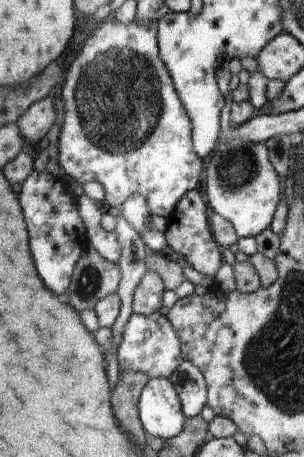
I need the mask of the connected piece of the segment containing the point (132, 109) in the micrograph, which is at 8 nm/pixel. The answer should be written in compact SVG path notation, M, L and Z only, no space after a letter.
M106 19L101 22L98 28L93 30L92 36L90 36L82 44L82 52L78 54L78 58L72 62L70 70L68 70L68 76L62 84L61 99L64 101L64 120L61 126L58 139L58 162L60 166L64 168L66 176L71 176L79 184L84 185L86 182L99 182L104 187L105 200L104 204L106 209L110 211L118 212L122 205L133 194L140 194L144 200L147 200L148 208L151 214L154 216L170 216L171 212L174 212L178 200L188 192L188 190L196 189L198 182L200 182L200 174L202 174L202 168L204 168L204 162L200 166L200 157L196 153L196 149L193 147L193 124L176 90L174 88L173 80L169 74L169 69L164 66L164 62L160 60L159 46L157 41L157 26L158 21L148 22L148 24L140 24L135 20L130 23L121 23L116 19Z

